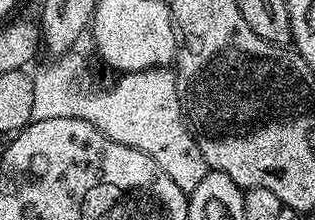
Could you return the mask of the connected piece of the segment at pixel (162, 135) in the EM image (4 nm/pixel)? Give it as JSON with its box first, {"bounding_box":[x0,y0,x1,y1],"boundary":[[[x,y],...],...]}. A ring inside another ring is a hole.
{"bounding_box":[32,51,209,195],"boundary":[[[79,51],[63,53],[51,59],[48,65],[34,70],[35,90],[33,91],[32,121],[41,119],[69,119],[79,117],[85,123],[97,127],[109,139],[117,143],[125,143],[125,147],[133,147],[137,151],[145,151],[181,191],[190,195],[209,172],[205,155],[201,155],[201,147],[195,141],[195,133],[183,115],[183,105],[179,101],[179,92],[175,82],[175,73],[170,68],[146,69],[136,73],[124,73],[116,76],[116,81],[108,89],[94,89],[91,86],[91,69]]]}

